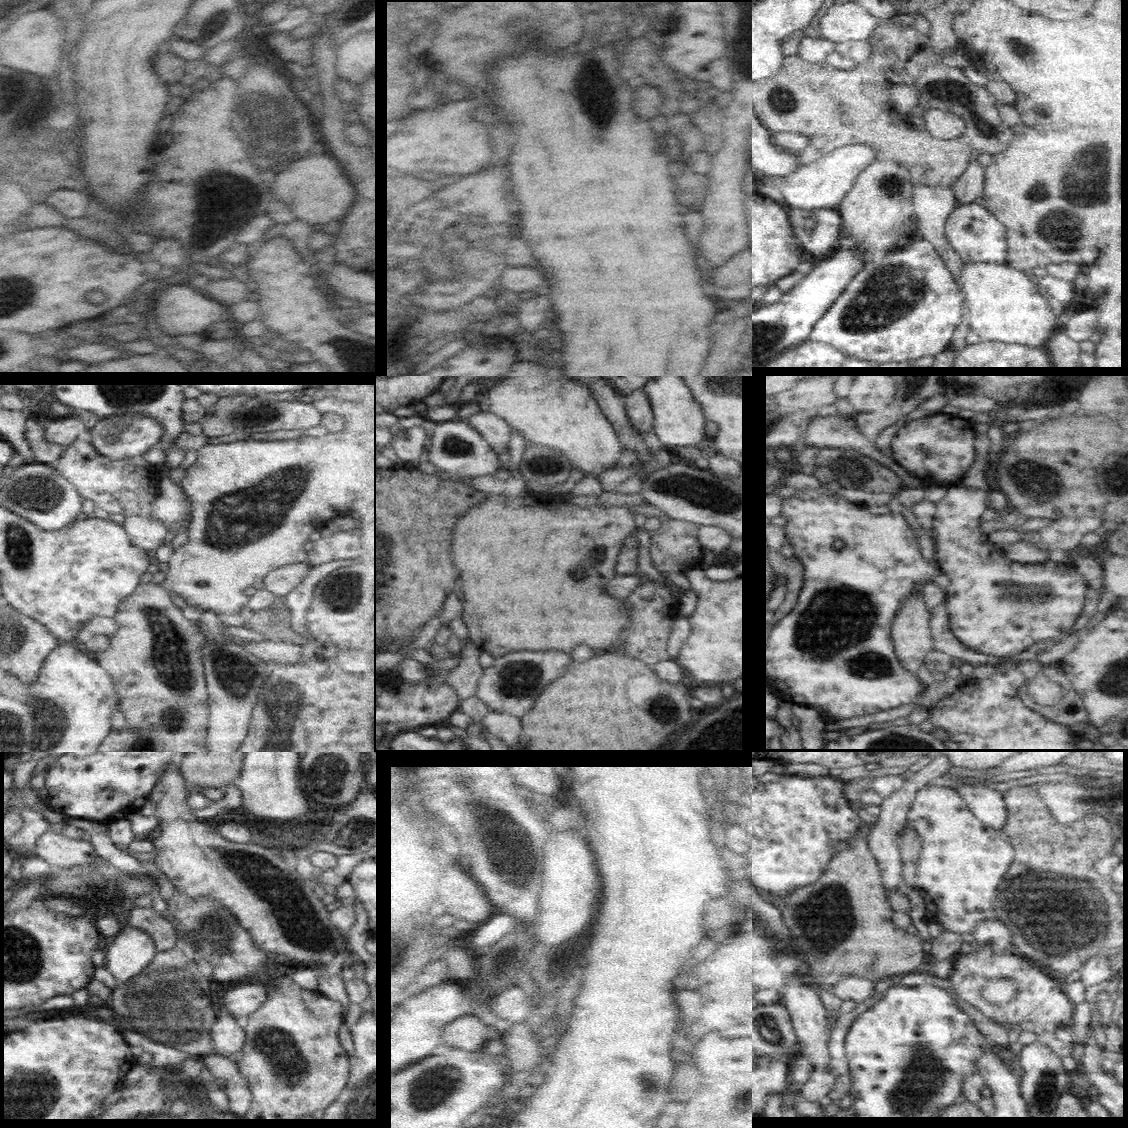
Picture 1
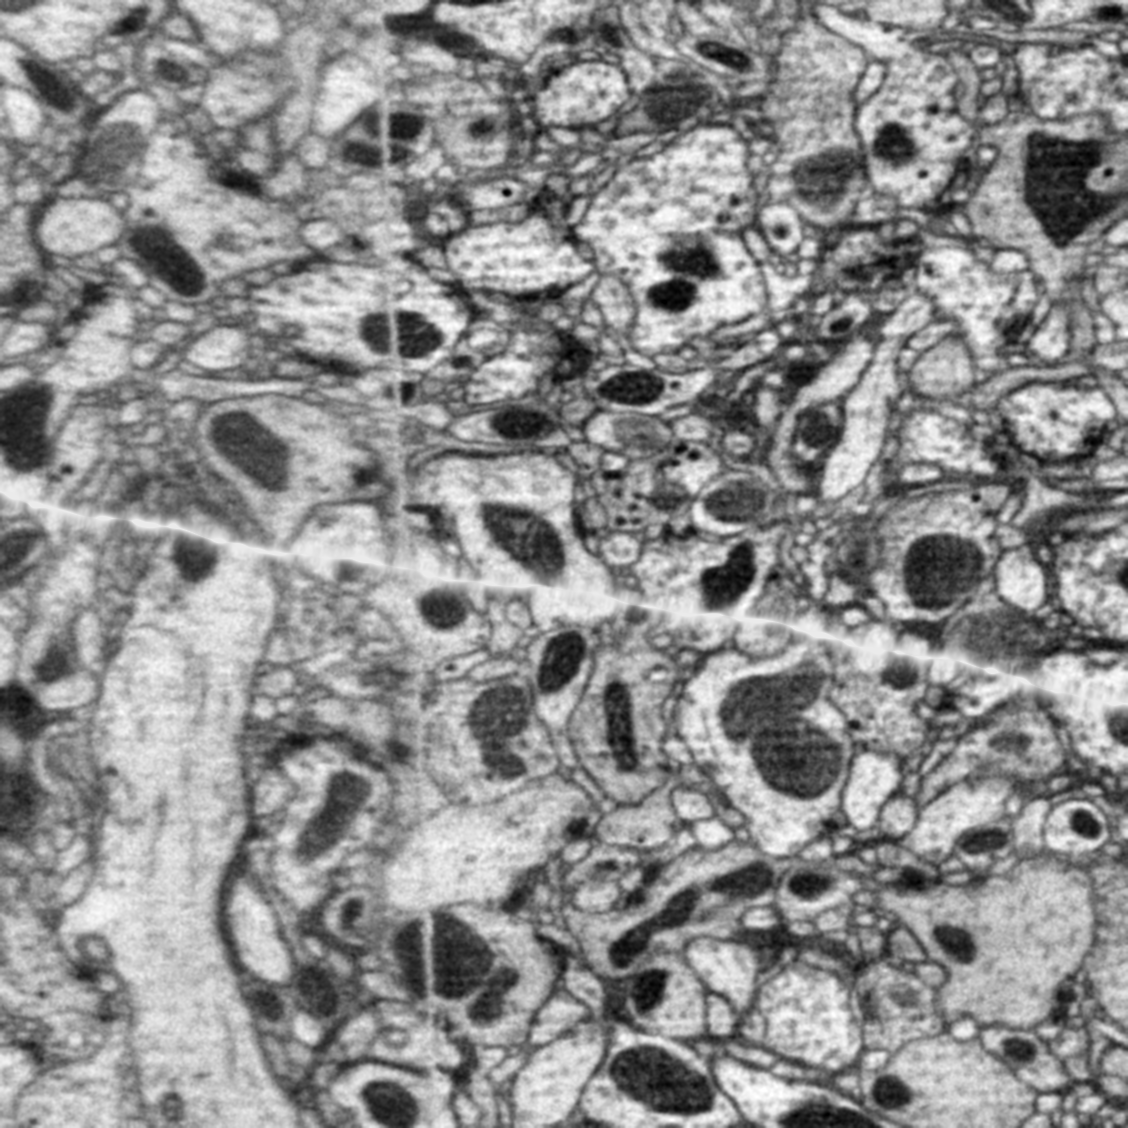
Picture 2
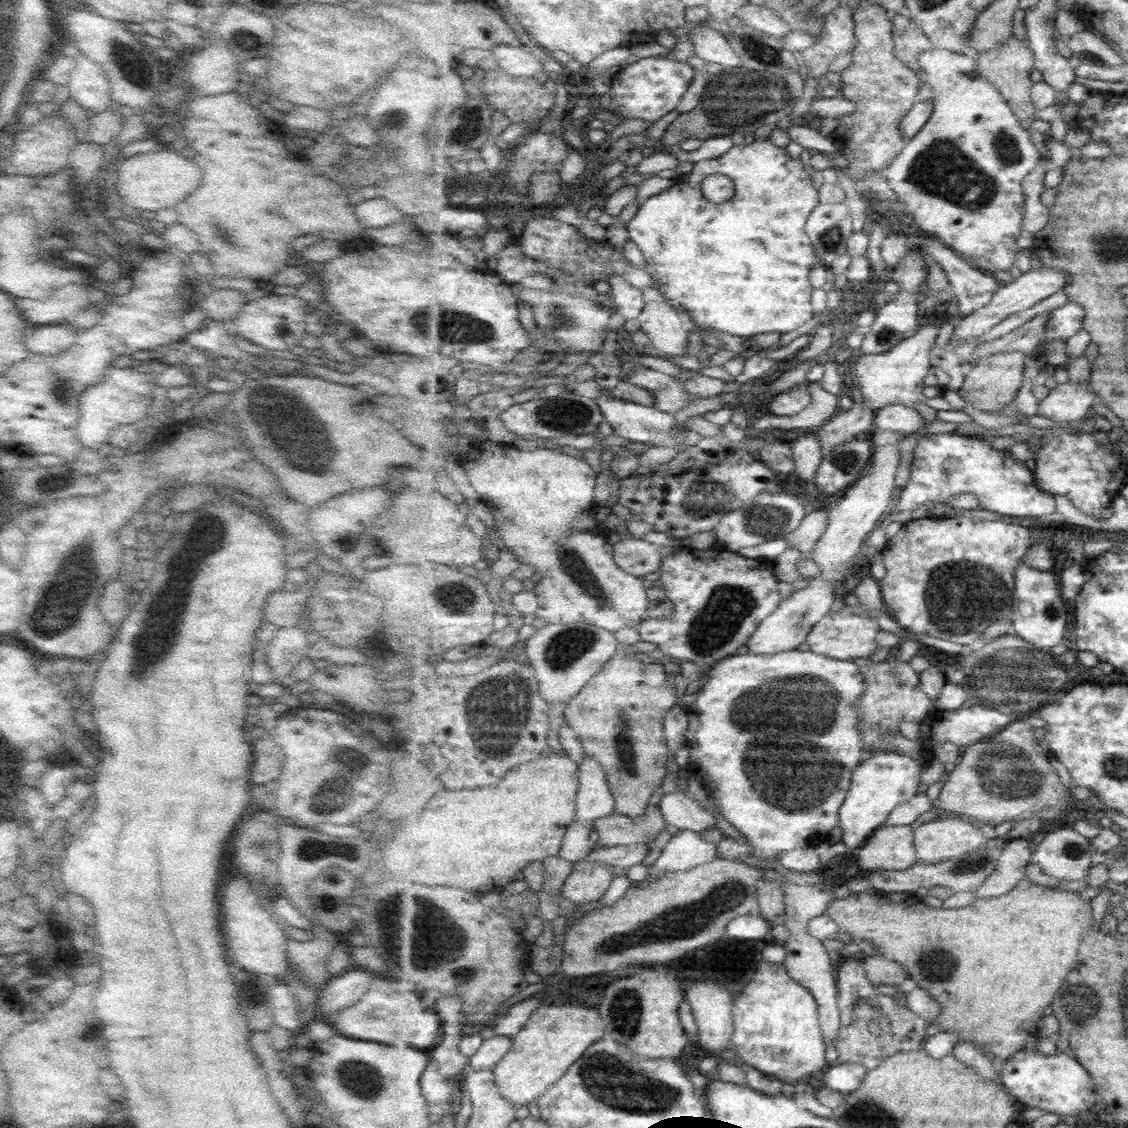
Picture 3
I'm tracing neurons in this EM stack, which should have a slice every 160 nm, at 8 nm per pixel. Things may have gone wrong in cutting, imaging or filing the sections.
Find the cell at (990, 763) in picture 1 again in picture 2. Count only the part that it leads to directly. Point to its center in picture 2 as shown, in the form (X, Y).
(922, 5)

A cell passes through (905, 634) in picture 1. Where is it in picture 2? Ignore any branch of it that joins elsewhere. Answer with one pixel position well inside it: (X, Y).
(612, 296)

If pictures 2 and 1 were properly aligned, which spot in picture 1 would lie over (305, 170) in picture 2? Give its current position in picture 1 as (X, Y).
(74, 137)

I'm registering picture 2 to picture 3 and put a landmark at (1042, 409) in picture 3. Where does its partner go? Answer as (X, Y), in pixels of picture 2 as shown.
(1006, 372)

